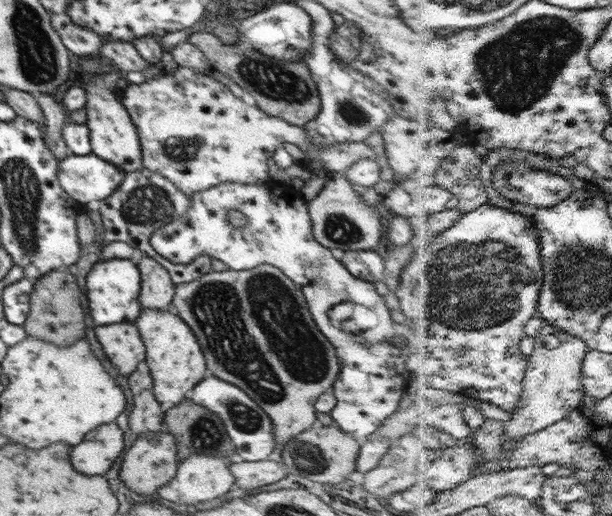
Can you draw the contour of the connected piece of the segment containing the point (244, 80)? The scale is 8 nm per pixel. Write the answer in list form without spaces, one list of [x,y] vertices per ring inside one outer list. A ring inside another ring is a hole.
[[[210,28],[192,33],[187,41],[195,44],[212,64],[212,69],[230,78],[250,96],[253,103],[269,115],[281,118],[291,125],[302,127],[320,113],[320,94],[311,78],[307,64],[302,60],[280,60],[268,57],[244,45],[227,45]]]

